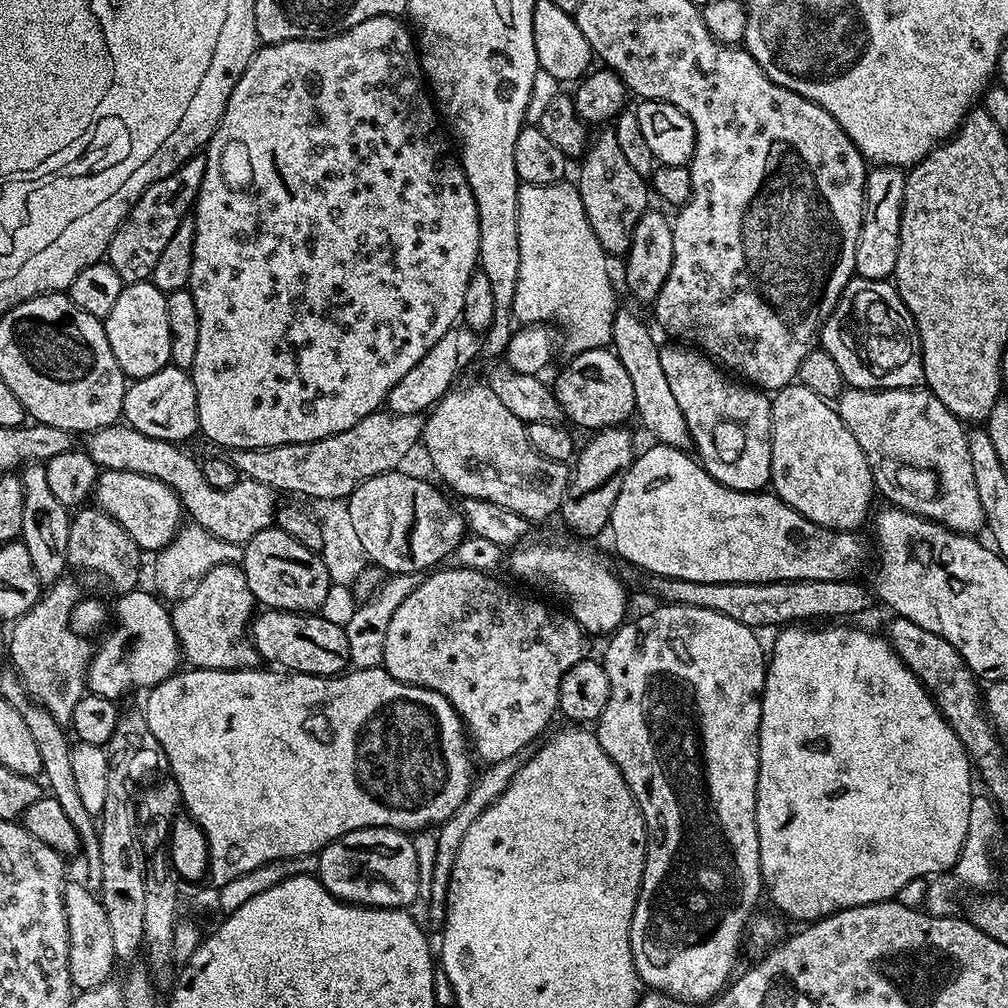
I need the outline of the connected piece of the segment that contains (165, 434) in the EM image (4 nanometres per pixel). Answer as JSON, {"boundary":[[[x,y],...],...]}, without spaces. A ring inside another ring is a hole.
{"boundary":[[[167,367],[141,380],[132,380],[124,390],[123,419],[128,427],[150,438],[185,442],[197,435],[198,398],[191,375],[183,368]]]}

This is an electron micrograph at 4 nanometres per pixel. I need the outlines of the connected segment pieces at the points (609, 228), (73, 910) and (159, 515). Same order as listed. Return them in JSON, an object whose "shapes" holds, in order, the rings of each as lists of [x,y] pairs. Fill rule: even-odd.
{"shapes":[[[[610,130],[600,131],[604,132],[598,133],[597,136],[595,133],[594,139],[589,143],[582,159],[579,161],[579,164],[581,164],[578,187],[582,198],[582,206],[586,210],[586,218],[594,230],[598,242],[609,257],[623,257],[632,241],[634,226],[638,226],[638,218],[642,218],[642,214],[649,211],[650,184],[645,177],[638,174],[638,170],[634,170],[634,166],[630,166],[630,162],[626,162],[626,154],[622,154],[622,149],[618,147],[618,138],[615,134]]],[[[69,883],[65,887],[64,905],[66,906],[66,922],[68,923],[68,933],[70,934],[70,978],[72,979],[72,987],[80,992],[85,992],[109,983],[113,979],[112,967],[117,967],[118,961],[114,954],[110,921],[106,919],[106,910],[102,906],[100,897],[91,887],[81,884]]],[[[104,470],[96,477],[96,490],[94,493],[95,507],[102,509],[134,542],[140,547],[141,553],[156,554],[166,547],[182,527],[182,507],[180,500],[158,478],[150,478],[146,474],[134,474],[126,470]]]]}

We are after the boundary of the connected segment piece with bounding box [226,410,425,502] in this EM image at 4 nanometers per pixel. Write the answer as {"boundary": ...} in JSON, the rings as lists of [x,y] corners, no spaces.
{"boundary":[[[387,410],[370,413],[362,422],[350,426],[350,430],[342,430],[342,434],[334,434],[330,438],[322,438],[305,444],[283,444],[273,448],[234,448],[227,453],[226,459],[234,465],[243,479],[262,482],[270,486],[277,494],[283,492],[301,492],[304,496],[313,496],[316,502],[324,499],[343,500],[364,480],[380,476],[401,467],[400,464],[412,452],[412,447],[421,443],[424,434],[423,415],[402,414],[393,416]]]}

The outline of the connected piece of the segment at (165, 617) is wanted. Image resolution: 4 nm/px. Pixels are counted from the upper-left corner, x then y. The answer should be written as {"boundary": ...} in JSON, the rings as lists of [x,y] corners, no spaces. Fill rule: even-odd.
{"boundary":[[[125,592],[119,597],[116,608],[114,604],[116,625],[101,644],[99,641],[88,667],[86,688],[91,695],[119,701],[131,688],[153,688],[181,667],[182,653],[172,625],[172,613],[159,595],[149,592]]]}

